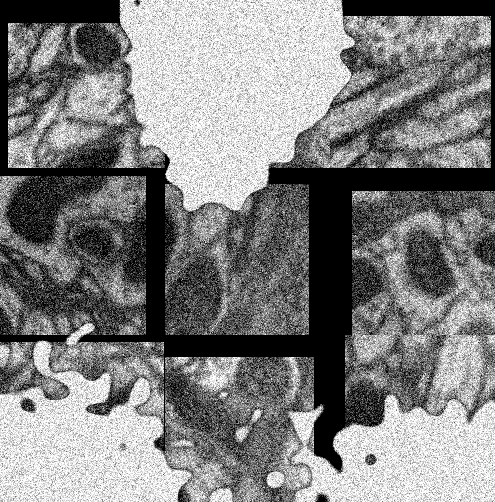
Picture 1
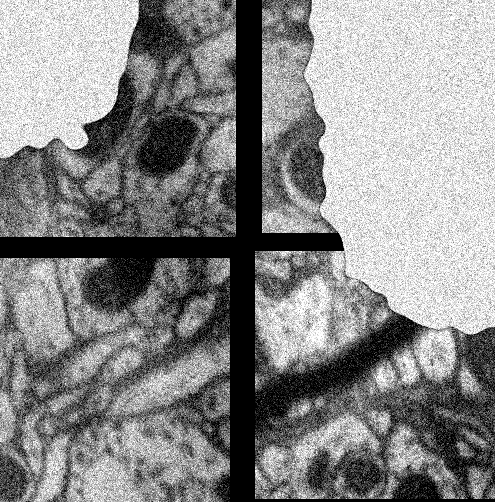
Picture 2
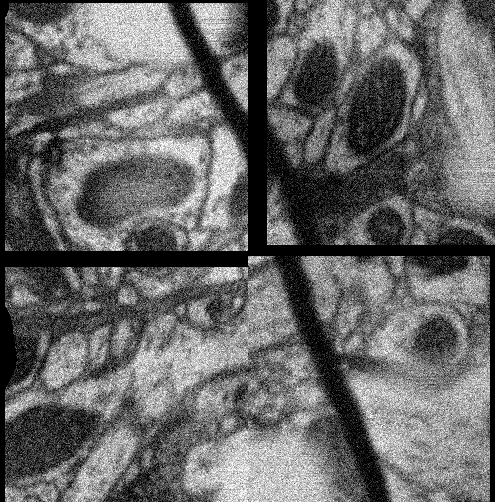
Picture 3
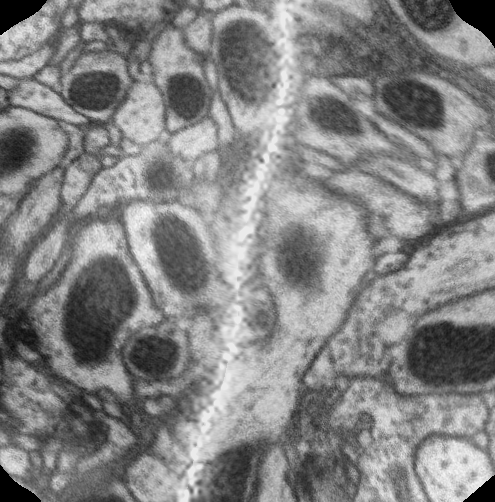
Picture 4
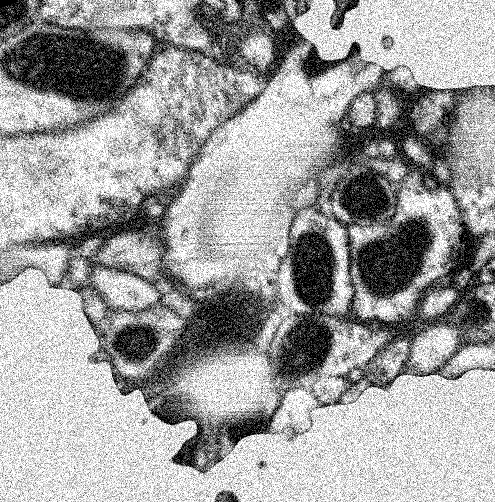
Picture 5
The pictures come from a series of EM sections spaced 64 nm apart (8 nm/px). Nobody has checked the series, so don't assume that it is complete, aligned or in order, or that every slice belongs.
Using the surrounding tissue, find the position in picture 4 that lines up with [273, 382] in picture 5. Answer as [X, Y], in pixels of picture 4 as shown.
[176, 138]

